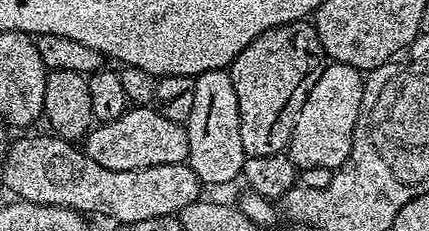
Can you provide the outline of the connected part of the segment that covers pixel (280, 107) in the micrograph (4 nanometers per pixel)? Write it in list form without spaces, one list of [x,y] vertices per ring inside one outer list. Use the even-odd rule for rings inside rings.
[[[308,20],[283,23],[263,31],[228,67],[229,78],[235,87],[235,99],[239,99],[239,135],[243,139],[243,151],[246,157],[255,155],[275,155],[288,150],[289,140],[295,127],[295,119],[315,83],[323,75],[327,58],[319,43],[317,29]]]

